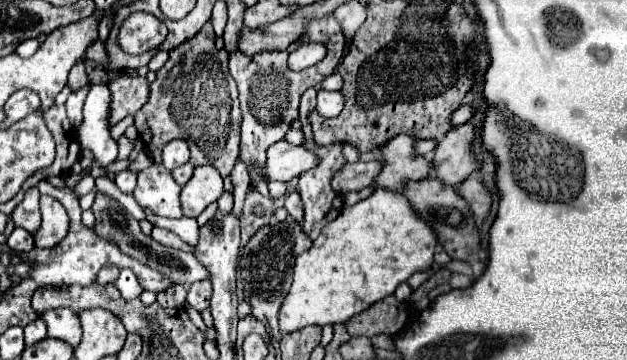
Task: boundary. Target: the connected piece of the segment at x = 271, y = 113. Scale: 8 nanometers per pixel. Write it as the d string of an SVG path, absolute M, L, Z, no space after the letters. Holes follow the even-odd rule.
M328 16L328 18L322 18L322 20L312 20L306 26L304 36L310 38L310 40L302 42L302 38L300 38L298 46L302 46L302 44L307 42L326 43L328 36L330 50L334 50L338 54L328 50L326 57L322 61L306 68L306 70L302 70L302 72L290 72L286 64L270 64L270 62L278 60L280 52L260 52L260 54L254 54L254 56L246 56L244 52L232 52L229 55L229 72L232 74L232 78L236 80L238 90L240 90L240 109L242 114L240 160L246 166L258 164L264 170L266 150L274 142L282 140L284 132L290 126L290 122L298 118L298 102L300 102L302 92L306 88L310 88L310 86L320 84L320 80L324 76L332 74L334 68L338 66L340 58L342 58L344 38L342 38L342 30L338 30L338 22L334 22L334 18ZM262 64L266 64L266 66L262 66Z

